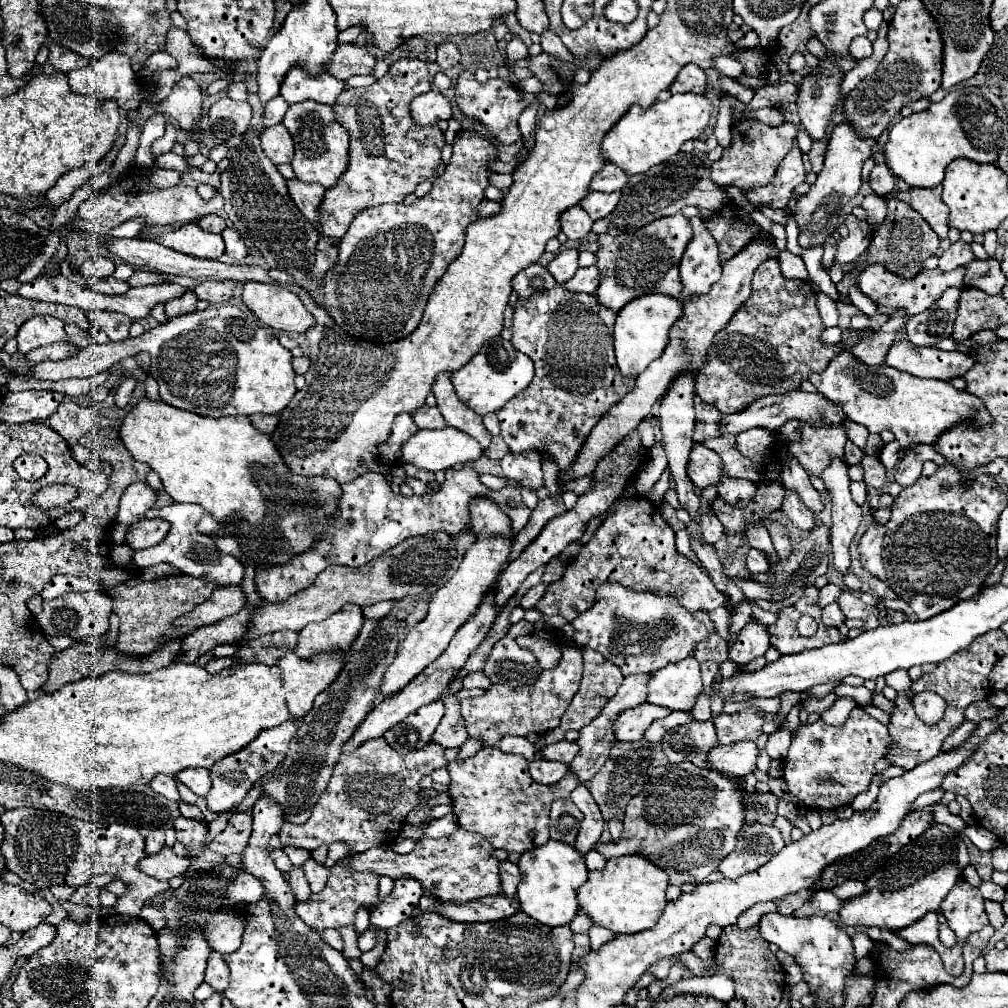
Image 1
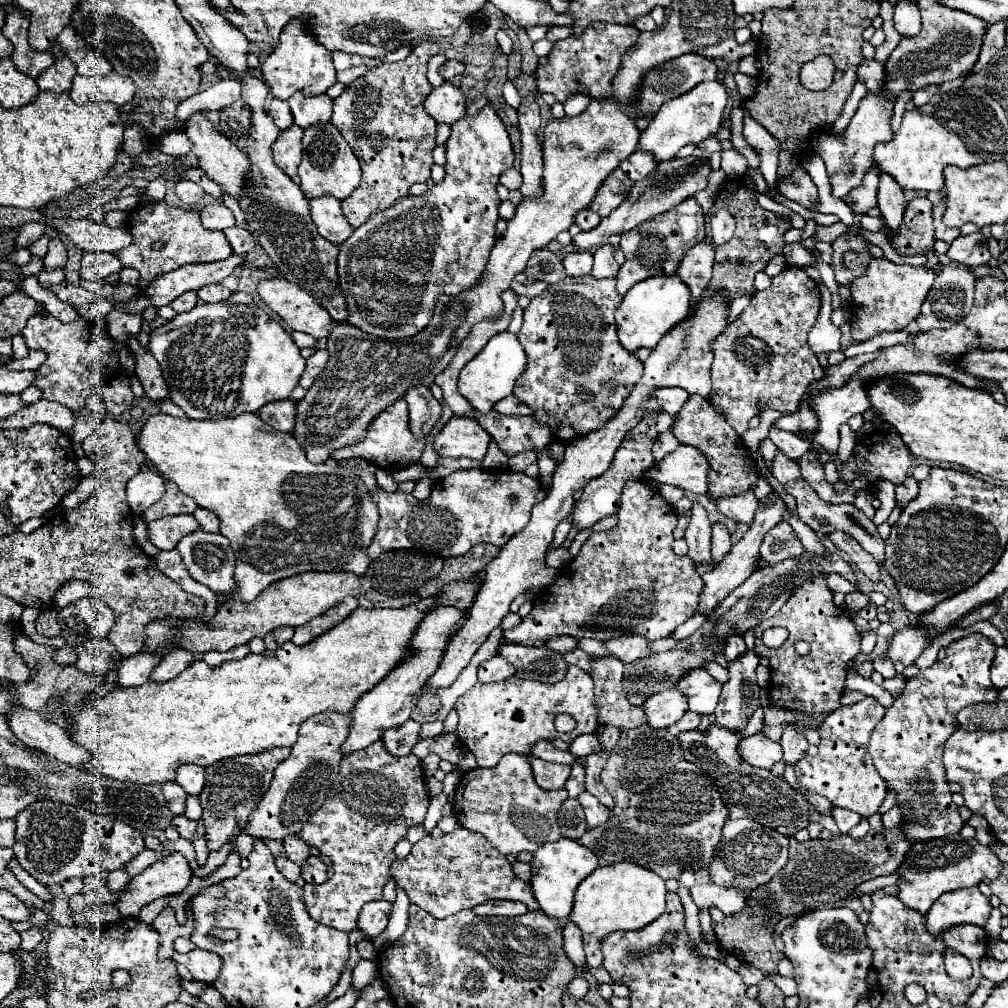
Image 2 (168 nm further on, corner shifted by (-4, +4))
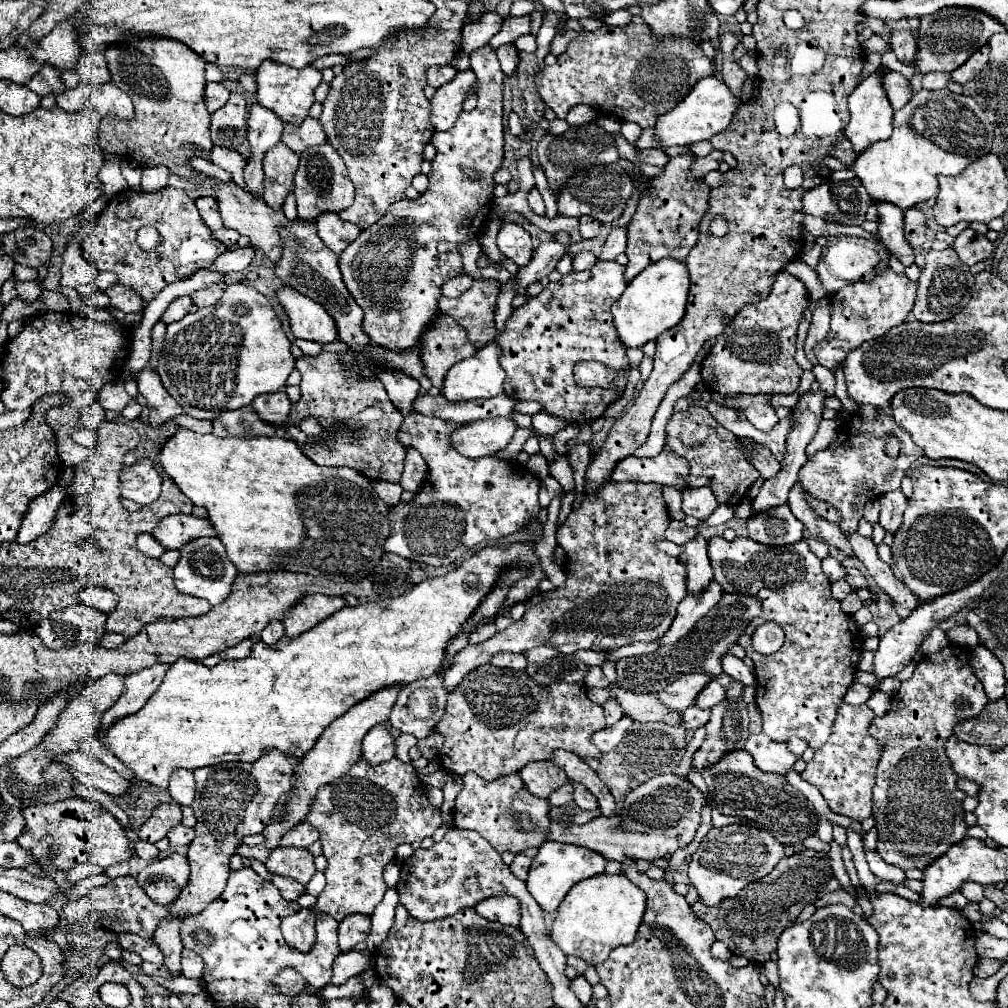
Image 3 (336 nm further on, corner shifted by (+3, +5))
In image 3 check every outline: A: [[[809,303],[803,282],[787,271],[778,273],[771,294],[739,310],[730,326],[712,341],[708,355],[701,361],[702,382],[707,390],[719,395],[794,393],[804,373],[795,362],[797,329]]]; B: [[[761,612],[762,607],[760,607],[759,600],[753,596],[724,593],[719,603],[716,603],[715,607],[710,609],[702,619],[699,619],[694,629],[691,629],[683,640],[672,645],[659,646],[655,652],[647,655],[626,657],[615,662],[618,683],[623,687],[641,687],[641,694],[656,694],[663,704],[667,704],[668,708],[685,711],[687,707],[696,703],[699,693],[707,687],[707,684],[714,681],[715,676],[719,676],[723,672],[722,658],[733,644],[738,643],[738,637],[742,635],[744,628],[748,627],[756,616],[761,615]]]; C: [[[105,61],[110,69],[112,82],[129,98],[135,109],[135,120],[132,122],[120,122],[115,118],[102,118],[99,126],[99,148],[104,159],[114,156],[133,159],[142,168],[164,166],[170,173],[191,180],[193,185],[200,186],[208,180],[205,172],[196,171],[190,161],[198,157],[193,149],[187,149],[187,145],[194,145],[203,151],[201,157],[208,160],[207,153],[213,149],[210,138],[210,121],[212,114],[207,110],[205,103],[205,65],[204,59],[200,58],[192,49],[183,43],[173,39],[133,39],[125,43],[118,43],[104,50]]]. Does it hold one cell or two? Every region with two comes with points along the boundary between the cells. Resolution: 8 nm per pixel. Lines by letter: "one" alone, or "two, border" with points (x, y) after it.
A: one
B: two, border (714, 676), (705, 670), (688, 671), (664, 686), (656, 694)
C: one

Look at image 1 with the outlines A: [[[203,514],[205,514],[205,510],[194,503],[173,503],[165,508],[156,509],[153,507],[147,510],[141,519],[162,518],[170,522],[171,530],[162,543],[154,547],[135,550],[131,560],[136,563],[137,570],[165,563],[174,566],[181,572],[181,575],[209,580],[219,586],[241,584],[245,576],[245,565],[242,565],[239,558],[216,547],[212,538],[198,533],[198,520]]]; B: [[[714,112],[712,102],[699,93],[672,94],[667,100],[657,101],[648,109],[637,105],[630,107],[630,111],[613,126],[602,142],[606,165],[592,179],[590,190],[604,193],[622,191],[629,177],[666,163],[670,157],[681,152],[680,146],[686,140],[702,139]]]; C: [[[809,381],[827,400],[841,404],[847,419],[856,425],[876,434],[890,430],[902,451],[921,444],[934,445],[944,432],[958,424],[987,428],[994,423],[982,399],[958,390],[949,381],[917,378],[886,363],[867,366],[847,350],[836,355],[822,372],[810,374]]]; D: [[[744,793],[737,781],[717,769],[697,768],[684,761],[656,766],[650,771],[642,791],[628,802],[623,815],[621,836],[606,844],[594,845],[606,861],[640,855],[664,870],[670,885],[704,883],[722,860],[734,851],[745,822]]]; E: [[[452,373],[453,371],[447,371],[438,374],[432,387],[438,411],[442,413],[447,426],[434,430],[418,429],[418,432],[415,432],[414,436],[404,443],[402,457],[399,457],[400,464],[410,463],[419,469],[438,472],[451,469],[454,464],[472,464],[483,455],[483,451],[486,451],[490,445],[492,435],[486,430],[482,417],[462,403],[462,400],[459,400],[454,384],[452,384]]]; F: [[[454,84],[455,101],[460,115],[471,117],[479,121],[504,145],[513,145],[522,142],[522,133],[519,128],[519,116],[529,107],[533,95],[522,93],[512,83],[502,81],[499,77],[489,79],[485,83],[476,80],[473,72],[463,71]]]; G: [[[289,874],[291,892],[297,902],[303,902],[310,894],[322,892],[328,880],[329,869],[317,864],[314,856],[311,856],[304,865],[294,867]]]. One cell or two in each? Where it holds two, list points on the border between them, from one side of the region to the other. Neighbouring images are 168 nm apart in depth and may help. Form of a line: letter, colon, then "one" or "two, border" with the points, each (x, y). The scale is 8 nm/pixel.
A: one
B: two, border (606, 163), (616, 164), (628, 177)
C: one
D: one
E: two, border (447, 426), (450, 425), (465, 431), (483, 450)
F: one
G: two, border (301, 866), (306, 880), (312, 893)

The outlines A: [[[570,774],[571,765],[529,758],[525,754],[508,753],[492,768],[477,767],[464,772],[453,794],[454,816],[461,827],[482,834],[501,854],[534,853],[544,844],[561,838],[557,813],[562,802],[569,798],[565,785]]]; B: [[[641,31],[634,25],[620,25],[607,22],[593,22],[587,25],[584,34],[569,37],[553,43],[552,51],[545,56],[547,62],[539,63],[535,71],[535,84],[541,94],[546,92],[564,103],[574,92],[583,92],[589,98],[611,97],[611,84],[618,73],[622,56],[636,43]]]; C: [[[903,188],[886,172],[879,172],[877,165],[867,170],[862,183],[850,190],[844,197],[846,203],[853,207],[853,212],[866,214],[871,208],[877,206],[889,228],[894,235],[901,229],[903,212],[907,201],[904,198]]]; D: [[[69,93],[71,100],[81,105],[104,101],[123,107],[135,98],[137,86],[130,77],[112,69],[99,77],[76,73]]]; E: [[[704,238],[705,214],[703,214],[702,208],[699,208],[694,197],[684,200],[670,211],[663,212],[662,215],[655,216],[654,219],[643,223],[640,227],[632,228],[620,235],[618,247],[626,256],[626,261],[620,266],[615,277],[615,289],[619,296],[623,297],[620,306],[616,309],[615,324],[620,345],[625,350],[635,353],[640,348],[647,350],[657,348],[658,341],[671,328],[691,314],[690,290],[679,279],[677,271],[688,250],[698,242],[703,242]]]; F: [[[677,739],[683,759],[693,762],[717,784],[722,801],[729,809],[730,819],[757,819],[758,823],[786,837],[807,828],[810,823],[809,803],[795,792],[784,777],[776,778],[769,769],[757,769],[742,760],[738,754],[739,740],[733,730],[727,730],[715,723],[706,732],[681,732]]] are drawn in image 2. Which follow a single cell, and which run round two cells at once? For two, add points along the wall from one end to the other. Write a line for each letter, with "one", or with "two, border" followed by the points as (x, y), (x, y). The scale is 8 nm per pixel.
A: two, border (530, 758), (528, 760), (534, 781), (540, 787), (549, 790), (564, 787)
B: one
C: two, border (881, 172), (878, 175), (876, 191), (877, 205)
D: one
E: two, border (676, 275), (654, 275), (643, 279), (636, 283), (625, 294), (625, 297)
F: one

